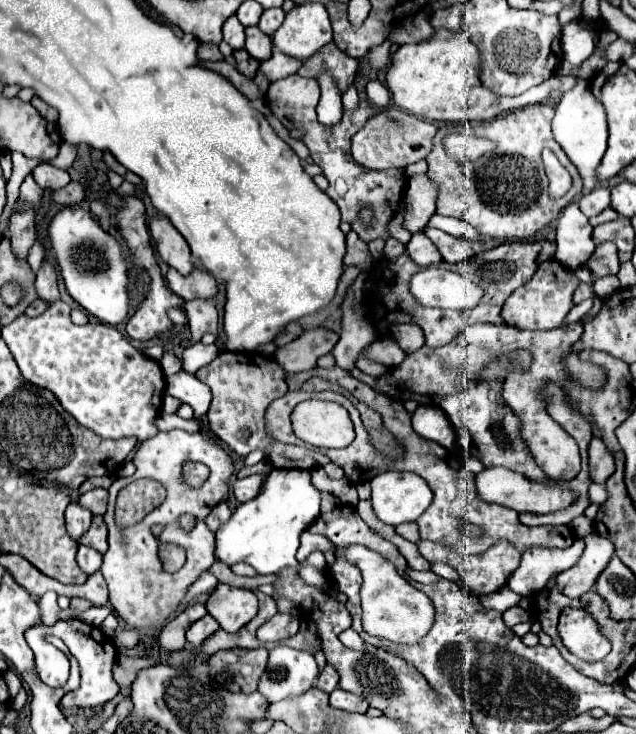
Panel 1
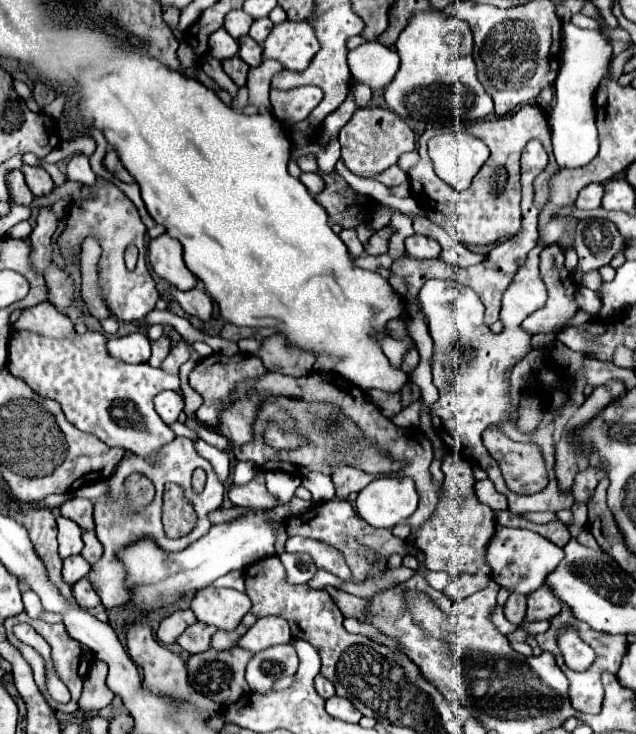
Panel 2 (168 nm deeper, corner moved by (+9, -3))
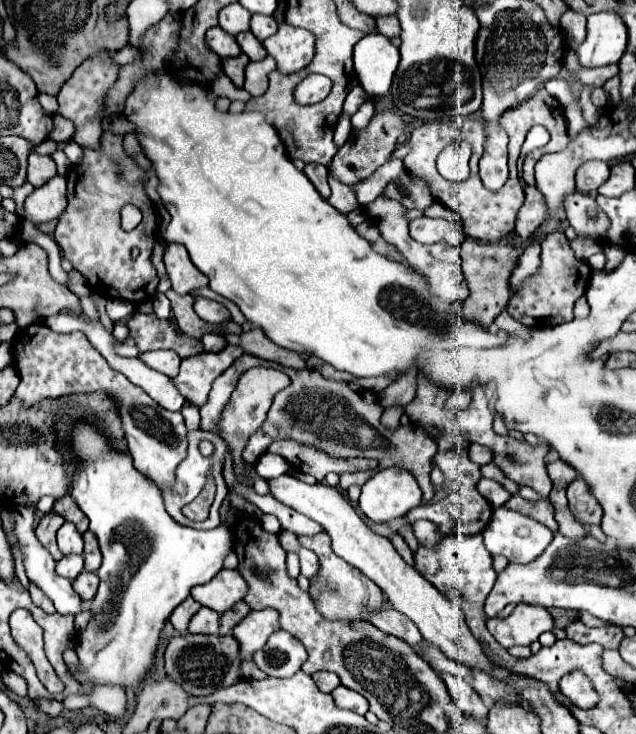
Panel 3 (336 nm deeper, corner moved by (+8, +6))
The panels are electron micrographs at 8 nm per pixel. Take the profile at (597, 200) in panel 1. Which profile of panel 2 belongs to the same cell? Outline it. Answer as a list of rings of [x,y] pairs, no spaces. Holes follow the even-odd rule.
[[[590,183],[588,187],[584,187],[584,189],[578,193],[578,199],[576,199],[574,207],[580,209],[580,211],[598,209],[600,203],[602,203],[602,195],[604,195],[604,187],[602,187],[600,183]]]

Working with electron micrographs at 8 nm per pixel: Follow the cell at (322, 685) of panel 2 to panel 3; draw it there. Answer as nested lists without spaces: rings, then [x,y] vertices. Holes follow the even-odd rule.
[[[315,672],[313,680],[315,680],[315,684],[317,684],[317,688],[321,692],[331,692],[331,690],[335,690],[341,684],[339,676],[333,674],[333,672]]]

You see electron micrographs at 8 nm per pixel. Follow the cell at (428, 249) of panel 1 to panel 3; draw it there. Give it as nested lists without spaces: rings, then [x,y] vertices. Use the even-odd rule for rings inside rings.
[[[421,216],[421,218],[411,220],[409,230],[411,230],[411,238],[417,240],[417,242],[421,242],[421,244],[443,242],[445,232],[447,232],[447,220]]]

